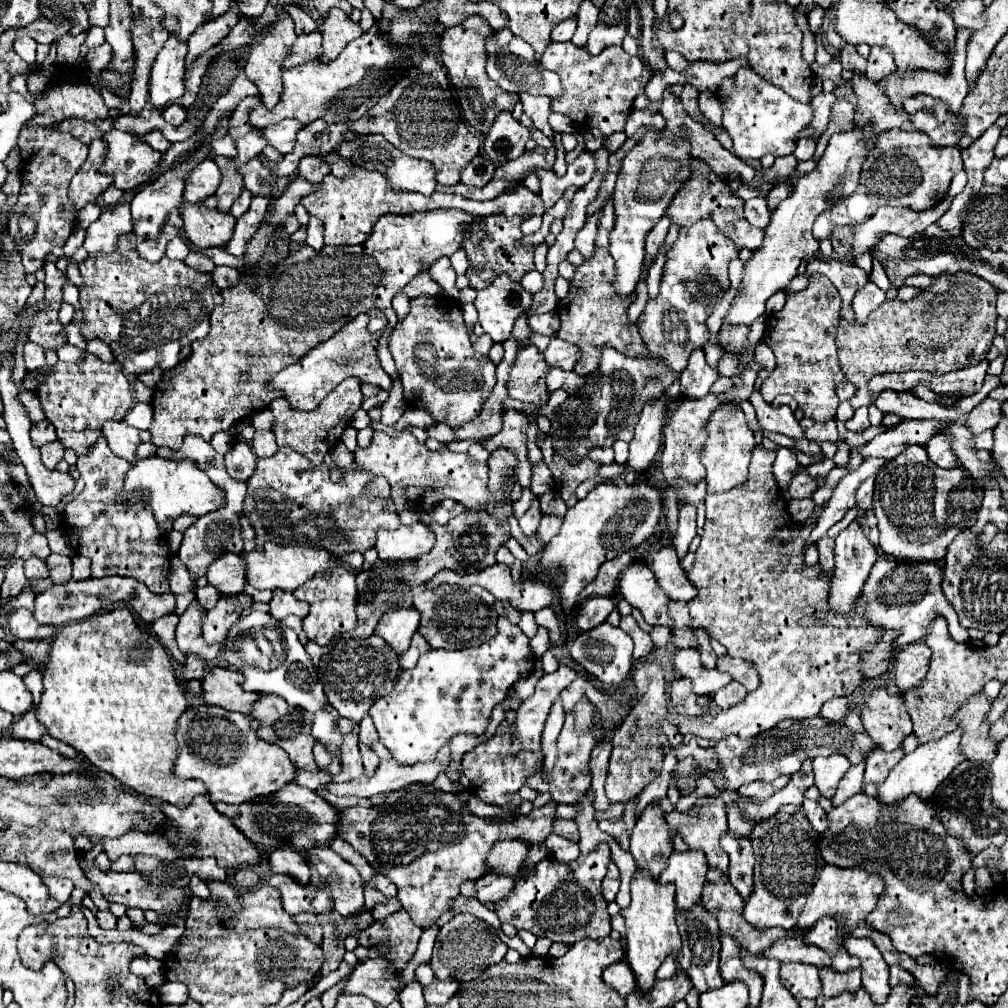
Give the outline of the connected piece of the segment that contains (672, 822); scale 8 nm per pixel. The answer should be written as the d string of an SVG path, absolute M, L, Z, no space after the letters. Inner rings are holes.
M710 799L700 811L668 813L666 823L680 831L688 849L704 851L710 867L722 873L728 871L728 855L720 847L720 839L728 831L726 803L722 799Z

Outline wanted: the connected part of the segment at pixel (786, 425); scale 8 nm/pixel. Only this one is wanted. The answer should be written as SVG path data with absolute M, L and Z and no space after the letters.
M756 389L750 395L750 403L756 409L756 417L758 417L758 423L760 423L762 429L776 431L776 433L782 433L782 435L788 435L788 437L794 437L794 439L804 437L804 431L800 429L800 425L798 425L794 413L790 411L790 407L768 405Z

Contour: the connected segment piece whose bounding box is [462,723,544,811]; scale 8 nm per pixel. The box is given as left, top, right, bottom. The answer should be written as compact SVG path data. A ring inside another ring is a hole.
M502 723L496 729L496 735L488 741L480 743L476 749L468 751L462 757L462 771L470 779L470 791L478 795L484 803L500 805L506 811L514 811L520 807L520 787L526 783L530 775L536 773L536 769L542 765L542 751L520 751L518 755L510 757L510 739L512 739L512 727L508 723Z

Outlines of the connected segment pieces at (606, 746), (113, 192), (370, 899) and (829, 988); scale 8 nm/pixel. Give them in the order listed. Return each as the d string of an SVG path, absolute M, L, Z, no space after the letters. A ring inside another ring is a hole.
M606 737L598 747L594 747L590 755L590 775L592 775L592 791L594 791L594 807L604 809L610 805L610 801L604 795L604 779L606 779L606 769L608 769L608 757L612 751L612 741Z
M110 185L110 187L104 189L104 193L102 193L102 203L104 203L106 207L114 207L114 205L120 203L122 193L124 193L124 191L120 191L120 189L116 189L116 187Z
M374 871L374 877L370 881L368 881L366 884L367 886L364 887L364 906L359 910L359 913L362 913L364 911L370 910L374 906L385 903L388 898L374 889L374 883L375 883L375 877L378 873Z
M822 967L820 981L822 984L821 997L824 999L838 997L844 991L856 993L860 989L860 969L852 969L848 973L836 973L828 967Z

